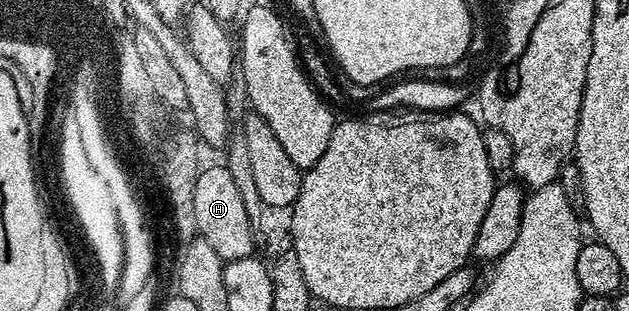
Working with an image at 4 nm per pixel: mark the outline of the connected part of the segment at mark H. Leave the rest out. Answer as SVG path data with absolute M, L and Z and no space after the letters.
M225 164L209 166L201 173L199 180L195 180L195 224L199 237L211 244L215 256L219 256L222 262L254 257L255 229L248 222L242 197Z

